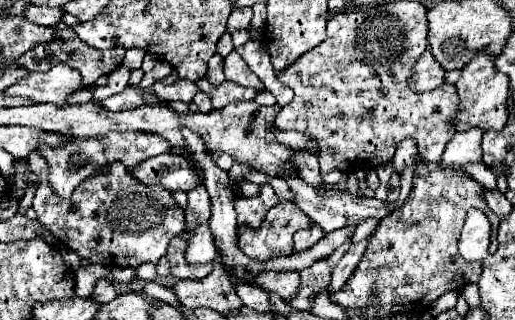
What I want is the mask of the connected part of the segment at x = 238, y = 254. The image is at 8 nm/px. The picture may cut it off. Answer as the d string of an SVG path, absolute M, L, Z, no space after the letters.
M183 128L183 136L185 136L185 144L187 144L187 148L189 148L191 156L193 156L193 166L199 166L199 168L203 170L203 174L205 174L203 184L205 184L205 188L207 188L207 192L209 192L209 196L211 196L211 220L209 220L209 228L211 228L213 238L215 238L217 258L219 258L219 262L223 262L223 268L225 268L225 272L231 276L231 282L249 282L249 280L245 280L245 276L243 276L243 272L245 272L245 270L249 270L249 274L259 274L259 272L263 272L263 270L275 270L275 272L287 270L289 260L285 260L285 258L255 260L255 258L249 258L247 254L243 254L243 252L241 252L241 248L237 246L237 220L235 220L235 208L233 208L233 188L231 188L229 176L227 176L227 172L223 172L223 170L215 164L213 156L211 156L211 154L207 154L203 140L201 140L195 132L191 132L191 130Z

